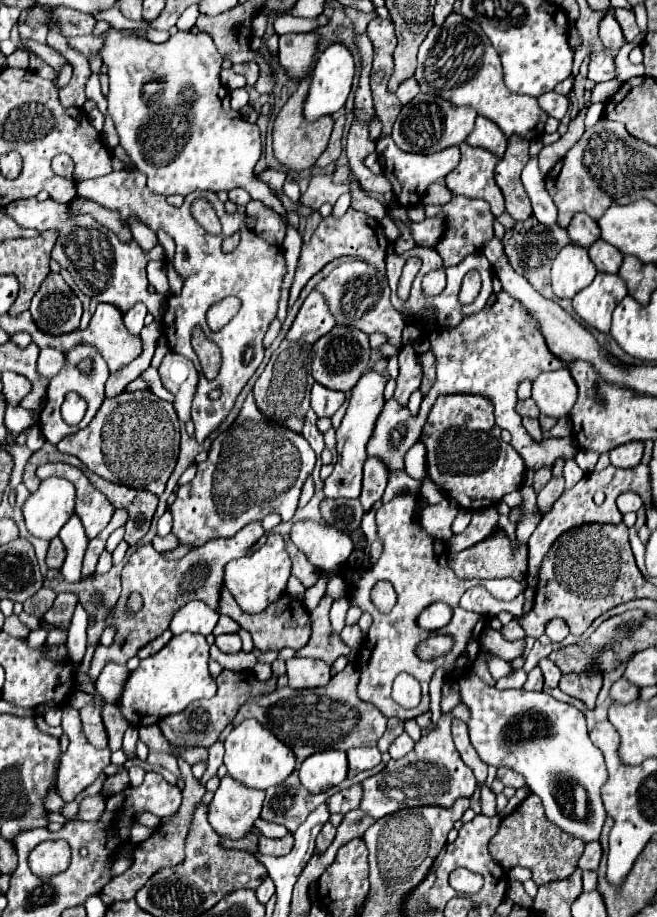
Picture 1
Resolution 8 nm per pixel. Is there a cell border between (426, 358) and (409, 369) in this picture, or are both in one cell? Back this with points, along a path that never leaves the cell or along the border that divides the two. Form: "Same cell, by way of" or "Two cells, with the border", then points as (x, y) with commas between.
Two cells, with the border (418, 354), (418, 360), (422, 367), (422, 381), (420, 390)

